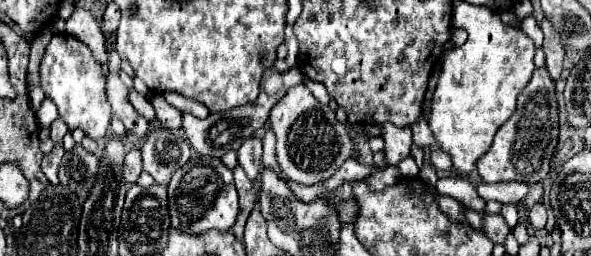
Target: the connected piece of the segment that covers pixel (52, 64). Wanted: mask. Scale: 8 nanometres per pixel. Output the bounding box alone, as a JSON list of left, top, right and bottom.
[41,34,111,140]

